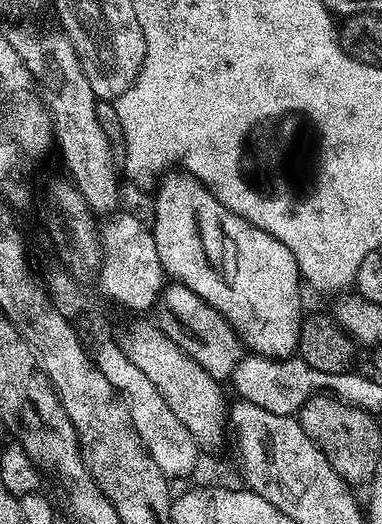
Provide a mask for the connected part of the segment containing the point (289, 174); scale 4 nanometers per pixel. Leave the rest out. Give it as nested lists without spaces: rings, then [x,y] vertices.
[[[283,109],[283,113],[271,113],[271,117],[259,117],[239,145],[239,177],[251,193],[261,199],[289,199],[289,203],[301,203],[313,199],[319,186],[319,172],[323,162],[323,132],[315,125],[315,117],[303,109]]]

